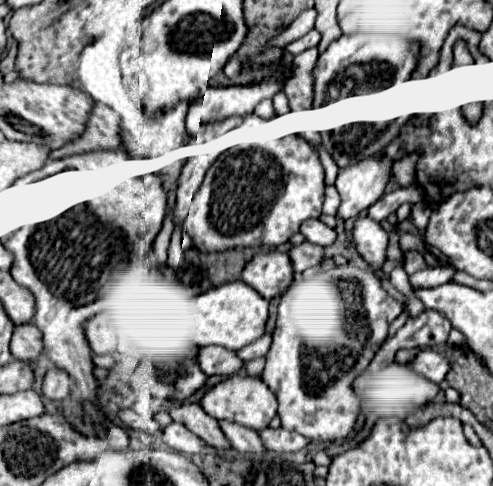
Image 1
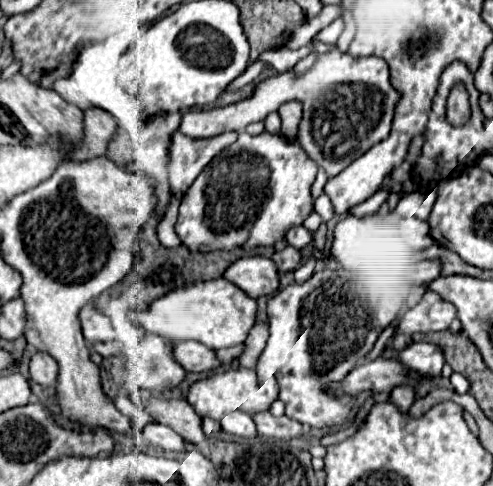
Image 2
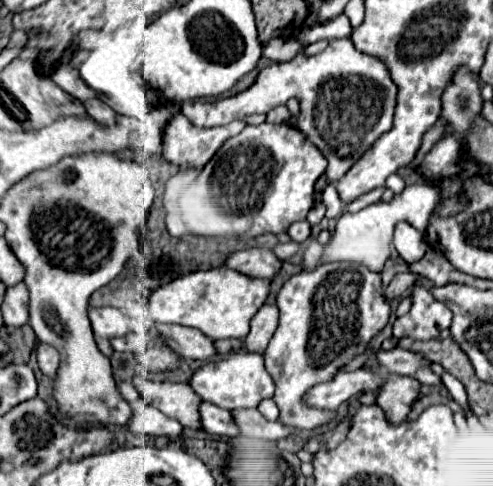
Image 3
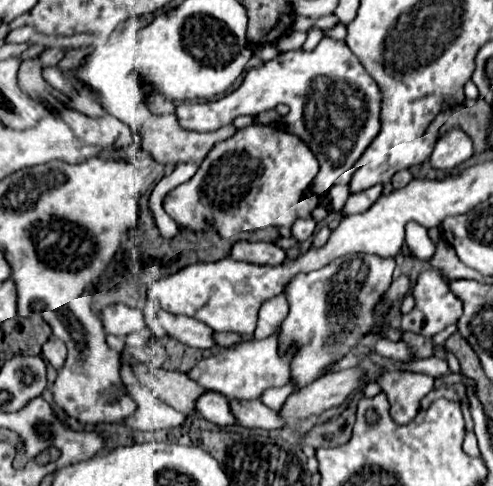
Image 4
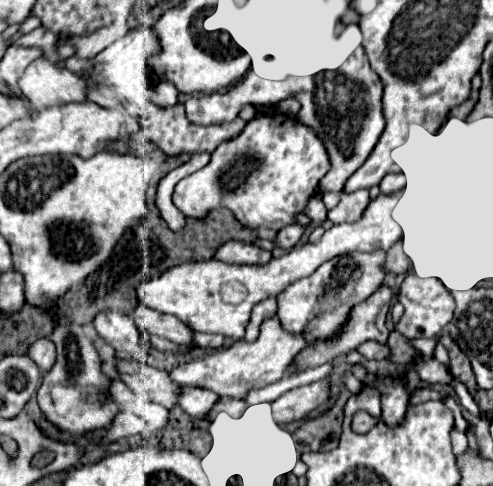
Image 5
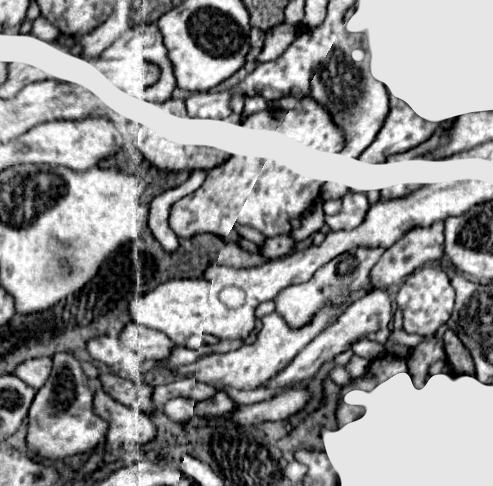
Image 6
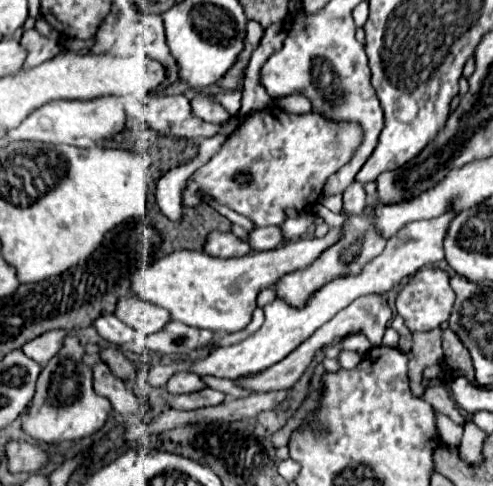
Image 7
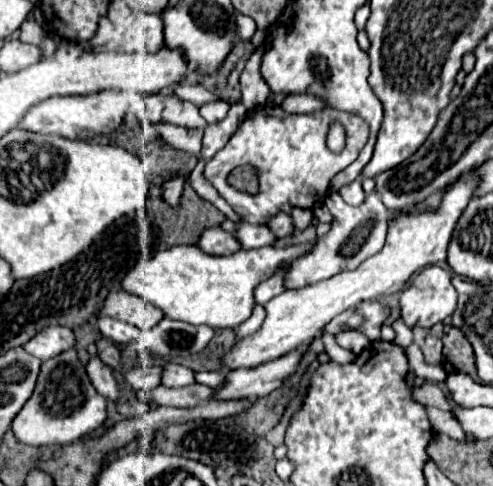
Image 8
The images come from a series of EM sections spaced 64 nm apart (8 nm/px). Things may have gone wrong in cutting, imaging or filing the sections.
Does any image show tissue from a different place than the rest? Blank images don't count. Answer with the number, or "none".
none

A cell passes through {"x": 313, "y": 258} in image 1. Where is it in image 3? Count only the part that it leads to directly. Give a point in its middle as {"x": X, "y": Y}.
{"x": 285, "y": 252}

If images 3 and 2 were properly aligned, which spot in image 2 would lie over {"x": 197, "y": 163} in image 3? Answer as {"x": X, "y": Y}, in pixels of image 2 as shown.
{"x": 190, "y": 170}

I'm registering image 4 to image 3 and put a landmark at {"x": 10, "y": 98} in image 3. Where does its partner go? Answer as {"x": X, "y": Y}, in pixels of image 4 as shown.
{"x": 1, "y": 103}

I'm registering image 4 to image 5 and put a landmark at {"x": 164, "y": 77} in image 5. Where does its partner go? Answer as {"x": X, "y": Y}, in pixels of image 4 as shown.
{"x": 155, "y": 82}

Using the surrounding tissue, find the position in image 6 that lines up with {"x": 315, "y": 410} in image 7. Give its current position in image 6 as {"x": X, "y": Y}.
{"x": 315, "y": 413}

